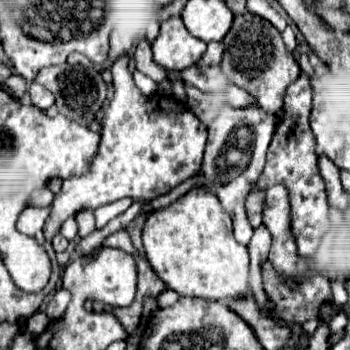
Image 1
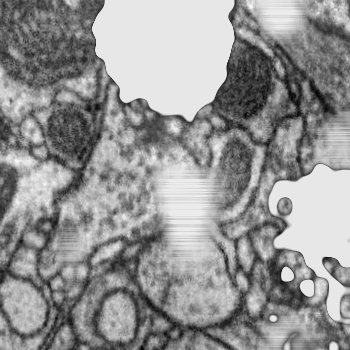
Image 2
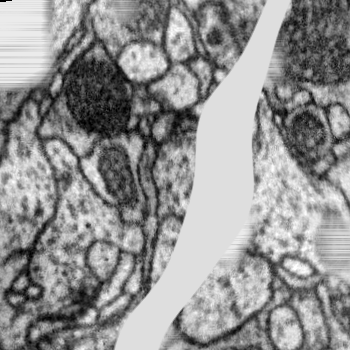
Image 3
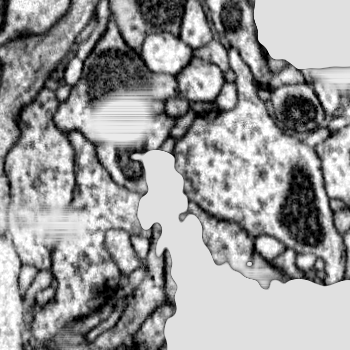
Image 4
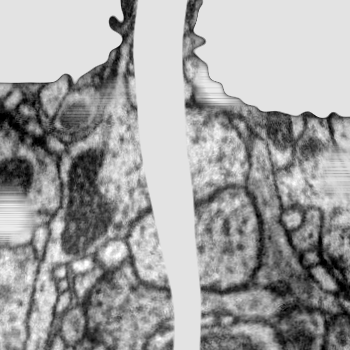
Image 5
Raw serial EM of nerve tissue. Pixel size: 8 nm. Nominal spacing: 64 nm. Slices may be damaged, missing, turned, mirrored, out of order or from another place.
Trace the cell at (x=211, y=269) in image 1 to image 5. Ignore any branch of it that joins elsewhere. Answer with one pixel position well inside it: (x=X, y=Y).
(x=210, y=245)

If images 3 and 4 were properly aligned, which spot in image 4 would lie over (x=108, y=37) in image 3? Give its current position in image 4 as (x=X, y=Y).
(x=131, y=28)

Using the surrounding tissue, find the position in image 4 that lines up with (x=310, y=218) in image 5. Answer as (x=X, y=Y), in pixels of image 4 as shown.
(x=121, y=239)

